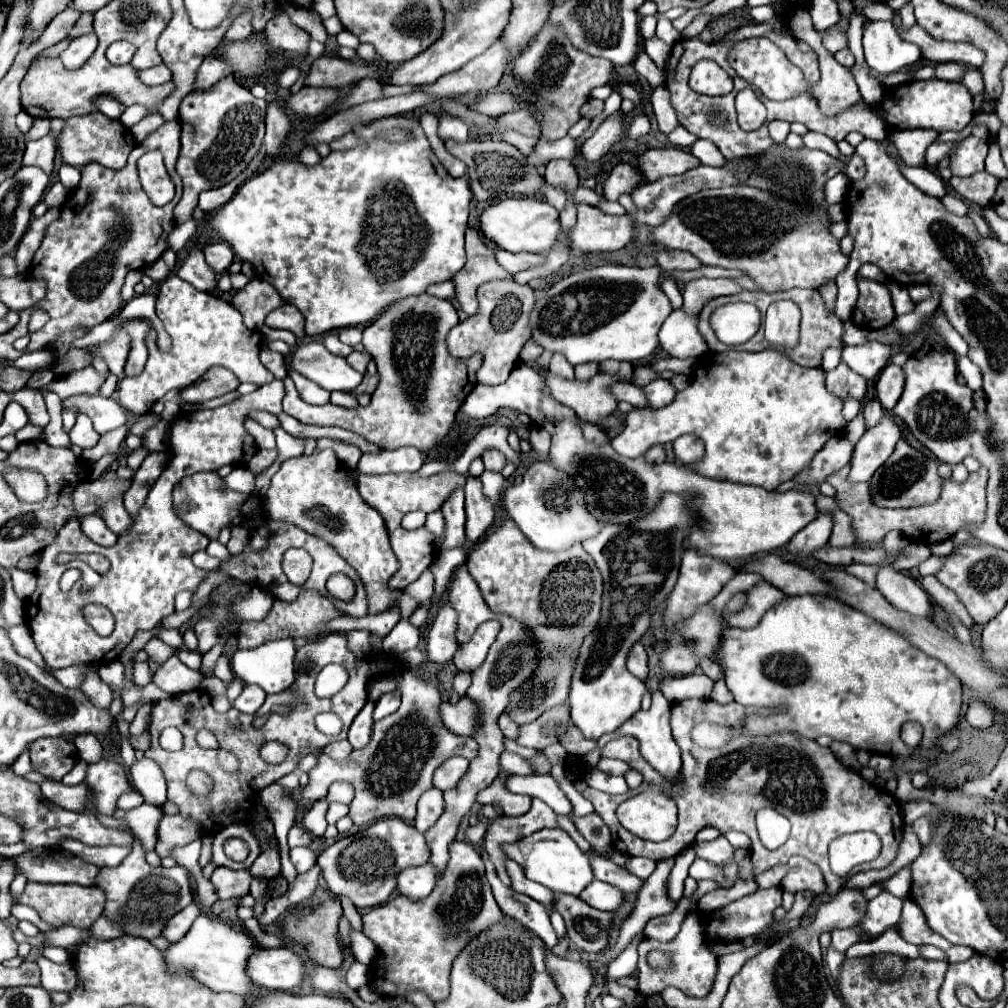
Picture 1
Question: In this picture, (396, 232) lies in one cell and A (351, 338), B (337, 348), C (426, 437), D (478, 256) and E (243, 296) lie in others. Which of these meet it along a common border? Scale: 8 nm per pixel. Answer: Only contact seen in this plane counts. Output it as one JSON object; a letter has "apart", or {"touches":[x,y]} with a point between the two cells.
{"A":{"touches":[350,326]},"B":{"touches":[330,331]},"C":{"touches":[392,304]},"D":{"touches":[464,253]},"E":{"touches":[273,286]}}

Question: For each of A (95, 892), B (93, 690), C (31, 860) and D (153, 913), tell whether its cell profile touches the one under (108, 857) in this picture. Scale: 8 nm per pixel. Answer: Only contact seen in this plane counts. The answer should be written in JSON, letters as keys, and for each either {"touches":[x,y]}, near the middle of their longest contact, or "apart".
{"A":"apart","B":"apart","C":{"touches":[86,861]},"D":{"touches":[120,862]}}

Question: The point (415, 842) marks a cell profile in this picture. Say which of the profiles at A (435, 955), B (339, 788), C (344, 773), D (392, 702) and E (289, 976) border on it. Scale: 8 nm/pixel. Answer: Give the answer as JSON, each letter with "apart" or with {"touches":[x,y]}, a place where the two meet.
{"A":{"touches":[380,904]},"B":"apart","C":{"touches":[388,817]},"D":"apart","E":"apart"}

